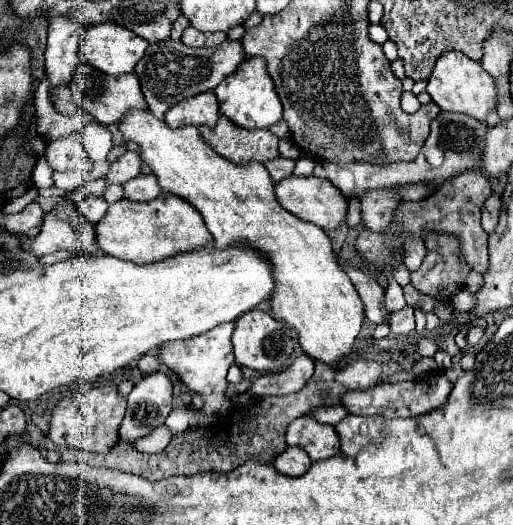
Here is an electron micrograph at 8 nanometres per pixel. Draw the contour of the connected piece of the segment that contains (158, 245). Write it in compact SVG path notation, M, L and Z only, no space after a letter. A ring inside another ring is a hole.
M161 194L153 202L131 202L119 200L109 204L107 214L95 226L97 246L103 254L135 262L135 264L151 264L171 258L175 254L197 250L199 246L213 246L213 236L203 224L201 214L189 206L189 202L181 200L173 194Z

